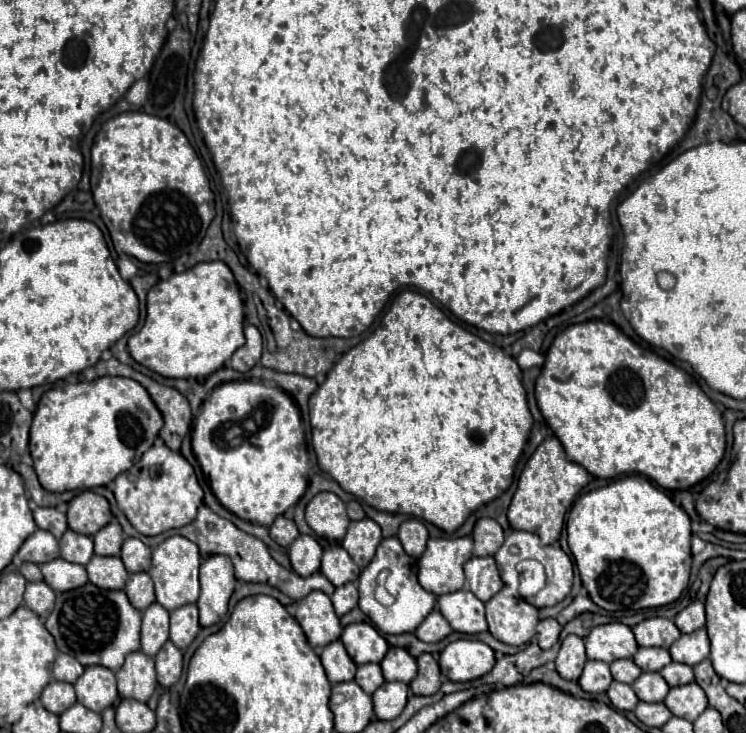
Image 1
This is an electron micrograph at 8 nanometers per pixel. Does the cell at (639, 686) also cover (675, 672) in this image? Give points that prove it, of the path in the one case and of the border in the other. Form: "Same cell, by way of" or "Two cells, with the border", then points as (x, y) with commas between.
Two cells, with the border (660, 672), (662, 674), (662, 677), (666, 679), (666, 683), (668, 683), (668, 685), (671, 688)

